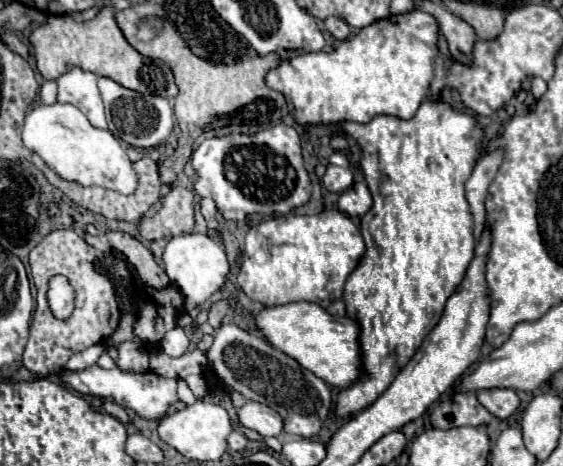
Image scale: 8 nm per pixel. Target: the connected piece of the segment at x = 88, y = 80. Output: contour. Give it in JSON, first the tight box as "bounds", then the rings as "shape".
{"bounds":[57,68,107,128],"shape":[[[73,68],[57,78],[59,96],[57,102],[77,106],[95,128],[107,128],[103,100],[97,88],[97,76],[81,68]]]}

